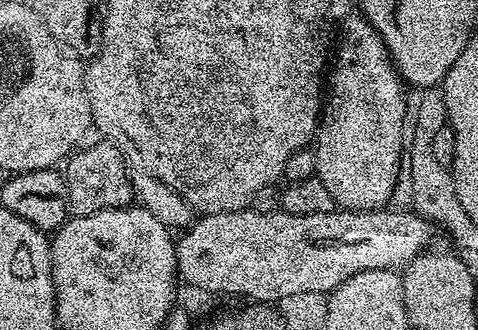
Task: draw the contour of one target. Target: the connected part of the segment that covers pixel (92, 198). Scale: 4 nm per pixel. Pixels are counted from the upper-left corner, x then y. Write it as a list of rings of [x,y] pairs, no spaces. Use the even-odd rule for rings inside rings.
[[[107,140],[99,141],[93,146],[85,145],[77,149],[63,167],[62,173],[68,193],[68,212],[73,218],[90,216],[104,209],[118,209],[133,205],[134,191],[132,178],[130,173],[128,174],[129,163],[115,144]]]

